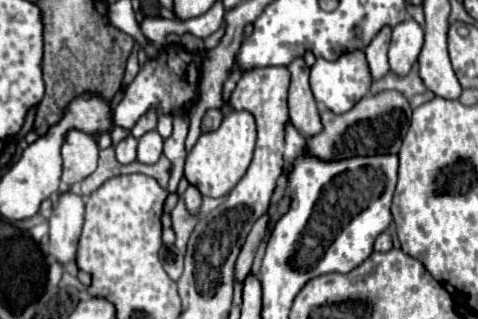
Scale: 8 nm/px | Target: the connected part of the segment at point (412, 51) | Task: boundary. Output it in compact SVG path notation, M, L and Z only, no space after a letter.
M406 19L404 23L396 25L392 29L392 43L388 51L390 71L396 77L408 75L412 65L418 61L422 45L424 45L424 31L414 19Z

